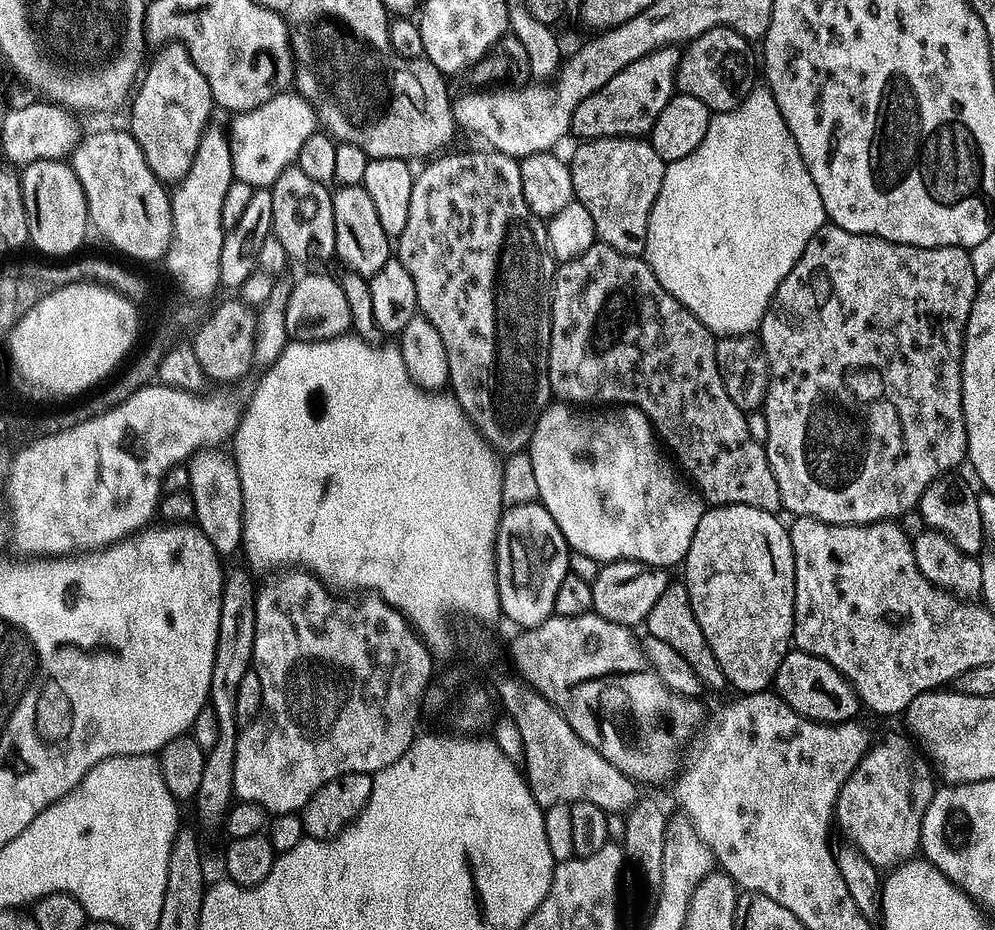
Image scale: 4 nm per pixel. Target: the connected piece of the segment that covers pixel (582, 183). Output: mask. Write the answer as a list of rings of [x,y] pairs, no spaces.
[[[605,138],[589,140],[579,146],[581,148],[570,159],[575,199],[579,207],[588,211],[597,237],[608,238],[604,236],[623,230],[632,199],[651,182],[656,171],[656,175],[661,171],[662,161],[644,138]]]

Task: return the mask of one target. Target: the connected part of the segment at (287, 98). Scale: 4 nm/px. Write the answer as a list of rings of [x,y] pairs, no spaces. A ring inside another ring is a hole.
[[[295,93],[275,95],[254,111],[235,117],[234,128],[230,130],[230,168],[234,170],[237,183],[249,185],[255,191],[271,189],[282,173],[299,161],[302,146],[317,133],[317,109],[300,94],[292,94]]]

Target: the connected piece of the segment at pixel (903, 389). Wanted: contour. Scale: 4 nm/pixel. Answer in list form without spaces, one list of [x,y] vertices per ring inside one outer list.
[[[827,226],[827,227],[828,227],[828,228],[824,228],[824,229],[822,229],[822,230],[821,230],[821,232],[820,232],[820,233],[818,233],[818,234],[817,234],[817,236],[816,236],[816,237],[814,237],[814,238],[813,238],[813,240],[812,240],[812,241],[810,241],[810,242],[809,242],[809,244],[808,244],[808,248],[807,248],[807,249],[806,249],[806,250],[805,250],[805,252],[803,252],[803,251],[801,251],[801,252],[800,252],[800,253],[799,253],[799,256],[798,256],[798,259],[797,259],[797,261],[796,261],[796,265],[795,265],[795,266],[794,266],[794,270],[792,270],[792,271],[791,271],[791,273],[790,273],[790,274],[789,274],[789,275],[788,275],[788,276],[787,276],[787,278],[786,278],[786,279],[784,279],[784,280],[783,280],[783,284],[782,284],[782,286],[780,286],[780,287],[779,287],[779,289],[778,289],[778,290],[777,290],[777,291],[776,291],[776,294],[775,294],[775,298],[773,298],[773,299],[772,299],[772,302],[771,302],[771,306],[770,306],[770,307],[769,307],[769,308],[768,308],[768,310],[767,310],[767,313],[766,313],[766,314],[765,314],[765,315],[764,315],[764,318],[763,318],[763,322],[762,322],[762,324],[761,324],[761,325],[760,325],[760,327],[759,327],[759,329],[758,329],[758,340],[759,340],[759,343],[760,343],[760,346],[761,346],[761,349],[762,349],[762,351],[763,351],[763,354],[764,354],[764,356],[765,356],[765,357],[766,357],[766,359],[768,359],[768,363],[769,363],[769,365],[770,365],[770,379],[769,379],[769,382],[768,382],[768,392],[767,392],[767,396],[766,396],[766,397],[765,397],[765,399],[764,399],[764,403],[763,403],[763,405],[762,405],[762,413],[763,413],[763,412],[764,412],[764,424],[765,424],[765,426],[766,426],[766,427],[768,427],[768,440],[767,440],[767,439],[766,439],[766,451],[767,451],[767,453],[768,453],[768,465],[769,465],[769,466],[771,466],[771,467],[772,467],[772,473],[773,473],[773,474],[774,474],[774,478],[775,478],[775,479],[776,479],[776,481],[777,481],[777,482],[778,482],[778,490],[779,490],[779,491],[780,491],[780,503],[781,503],[781,505],[782,505],[782,508],[783,508],[783,511],[784,511],[784,512],[785,512],[785,513],[786,513],[786,512],[787,512],[787,511],[788,511],[788,512],[793,512],[793,514],[794,514],[794,515],[796,515],[796,518],[807,518],[807,519],[810,519],[810,520],[821,520],[821,522],[823,522],[823,524],[876,524],[876,523],[879,523],[879,522],[884,522],[884,521],[887,521],[887,520],[888,520],[888,519],[889,519],[889,518],[896,518],[896,515],[898,515],[898,514],[899,514],[899,512],[900,512],[900,508],[899,508],[899,506],[898,506],[898,505],[896,505],[896,504],[860,504],[860,496],[859,496],[859,492],[860,492],[860,488],[859,488],[859,486],[858,486],[858,485],[856,485],[856,484],[852,484],[852,485],[850,485],[850,486],[849,486],[849,488],[844,488],[844,489],[840,489],[840,488],[835,488],[835,486],[834,486],[834,485],[832,485],[832,484],[823,484],[823,482],[822,482],[822,481],[820,481],[820,480],[819,480],[819,476],[820,476],[820,472],[828,472],[828,471],[830,471],[830,470],[831,470],[831,468],[836,468],[836,467],[838,467],[838,466],[839,466],[839,464],[840,464],[840,460],[844,460],[844,459],[846,459],[846,458],[847,458],[847,456],[848,456],[848,452],[856,452],[856,451],[858,451],[858,450],[859,450],[859,448],[864,448],[864,447],[868,447],[868,448],[869,448],[869,452],[868,452],[868,456],[869,456],[869,458],[870,458],[870,459],[872,459],[872,460],[876,460],[876,459],[878,459],[878,458],[879,458],[879,456],[880,456],[880,468],[881,468],[881,470],[882,470],[882,471],[884,471],[884,472],[892,472],[892,471],[894,471],[894,470],[895,470],[895,468],[896,468],[896,463],[898,463],[898,462],[899,462],[899,460],[900,460],[900,459],[902,459],[902,458],[903,458],[903,456],[904,456],[904,452],[905,452],[905,454],[906,454],[906,455],[908,455],[908,472],[904,472],[904,473],[902,473],[902,474],[901,474],[901,476],[899,476],[899,474],[898,474],[898,473],[896,473],[896,472],[892,472],[892,473],[890,473],[890,474],[889,474],[889,476],[888,476],[888,484],[889,484],[889,486],[890,486],[890,487],[892,487],[892,488],[896,488],[896,487],[900,487],[900,488],[904,488],[904,487],[906,487],[906,486],[907,486],[907,484],[908,484],[908,483],[910,483],[910,482],[911,482],[911,480],[917,480],[917,482],[918,482],[918,483],[920,483],[920,486],[928,486],[928,485],[931,485],[931,484],[932,484],[932,483],[933,483],[933,481],[935,481],[935,480],[936,480],[936,479],[937,479],[937,476],[936,476],[936,472],[937,472],[937,473],[938,473],[938,465],[937,465],[937,457],[936,457],[936,456],[935,456],[935,455],[934,455],[934,453],[933,453],[933,454],[932,454],[932,452],[931,452],[931,450],[930,450],[930,449],[928,449],[928,447],[930,447],[930,446],[931,446],[931,444],[932,444],[932,424],[934,424],[934,426],[940,426],[940,425],[941,425],[941,424],[942,424],[942,422],[943,422],[943,416],[944,416],[944,415],[954,415],[954,416],[957,416],[957,415],[958,415],[958,414],[959,414],[959,413],[960,413],[960,411],[962,411],[962,382],[963,382],[963,381],[964,381],[964,333],[965,333],[965,332],[967,332],[967,331],[968,331],[968,319],[969,319],[969,318],[970,318],[970,314],[971,314],[971,313],[972,313],[972,307],[973,307],[973,306],[974,306],[974,302],[975,302],[975,301],[976,301],[976,294],[977,294],[977,291],[978,291],[978,276],[977,276],[977,280],[976,280],[976,268],[975,268],[975,266],[974,266],[974,265],[972,265],[972,260],[971,260],[971,258],[970,258],[970,257],[968,257],[968,256],[967,256],[967,255],[969,255],[969,253],[968,253],[968,252],[967,252],[967,251],[965,251],[965,249],[962,249],[962,248],[916,248],[916,247],[915,247],[915,245],[913,245],[913,244],[896,244],[896,243],[895,243],[895,241],[893,241],[893,240],[886,240],[886,239],[883,239],[883,238],[881,238],[881,237],[879,237],[879,236],[859,236],[859,235],[858,235],[858,234],[854,234],[854,233],[853,233],[853,232],[847,232],[847,231],[846,231],[846,230],[842,230],[842,229],[841,229],[841,228],[838,228],[838,227],[835,227],[835,226]]]

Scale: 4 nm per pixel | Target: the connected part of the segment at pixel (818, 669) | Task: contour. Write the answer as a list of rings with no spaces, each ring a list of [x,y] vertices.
[[[786,652],[783,655],[776,672],[777,691],[795,712],[811,722],[827,725],[853,723],[863,711],[860,697],[852,690],[844,692],[845,679],[827,659],[805,653]]]

